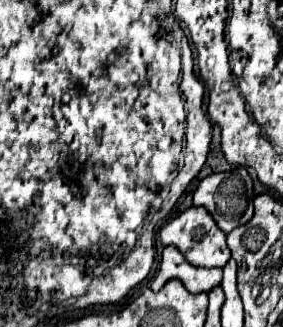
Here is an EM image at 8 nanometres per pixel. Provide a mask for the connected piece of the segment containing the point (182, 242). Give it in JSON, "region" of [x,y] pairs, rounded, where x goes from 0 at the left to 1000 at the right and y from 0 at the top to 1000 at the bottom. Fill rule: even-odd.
{"region":[[[678,630],[650,642],[636,661],[622,661],[615,673],[601,673],[565,703],[565,734],[580,752],[594,746],[622,752],[650,777],[650,789],[686,813],[728,813],[728,820],[777,813],[784,820],[813,795],[813,758],[799,752],[799,709],[770,703],[770,685],[742,661],[742,648],[714,630]]]}

